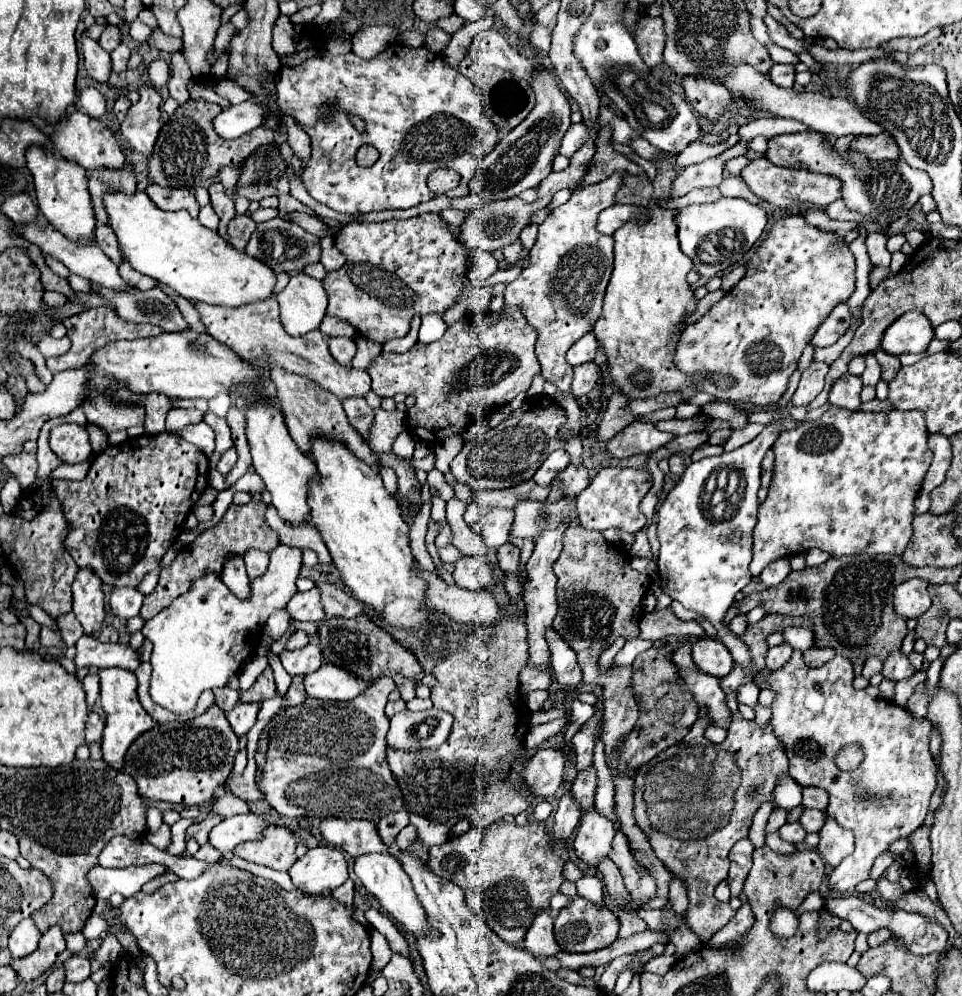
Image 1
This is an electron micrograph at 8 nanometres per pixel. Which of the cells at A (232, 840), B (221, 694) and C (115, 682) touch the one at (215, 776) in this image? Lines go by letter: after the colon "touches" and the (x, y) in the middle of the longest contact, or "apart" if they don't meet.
A: apart
B: touches (219, 707)
C: touches (132, 744)

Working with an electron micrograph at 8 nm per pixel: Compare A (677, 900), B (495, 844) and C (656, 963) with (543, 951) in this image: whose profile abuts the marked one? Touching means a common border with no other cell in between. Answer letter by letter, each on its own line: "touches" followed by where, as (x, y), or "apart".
A: apart
B: touches (533, 920)
C: apart

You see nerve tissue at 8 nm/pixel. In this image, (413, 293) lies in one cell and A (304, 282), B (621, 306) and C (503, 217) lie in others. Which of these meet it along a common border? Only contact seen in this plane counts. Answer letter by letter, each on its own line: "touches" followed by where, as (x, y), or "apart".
A: touches (326, 296)
B: apart
C: touches (462, 243)

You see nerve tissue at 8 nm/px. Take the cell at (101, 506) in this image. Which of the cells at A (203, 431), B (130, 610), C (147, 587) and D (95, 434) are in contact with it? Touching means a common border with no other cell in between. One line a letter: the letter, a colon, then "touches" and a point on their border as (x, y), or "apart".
A: touches (193, 444)
B: touches (124, 587)
C: touches (145, 575)
D: touches (100, 451)

